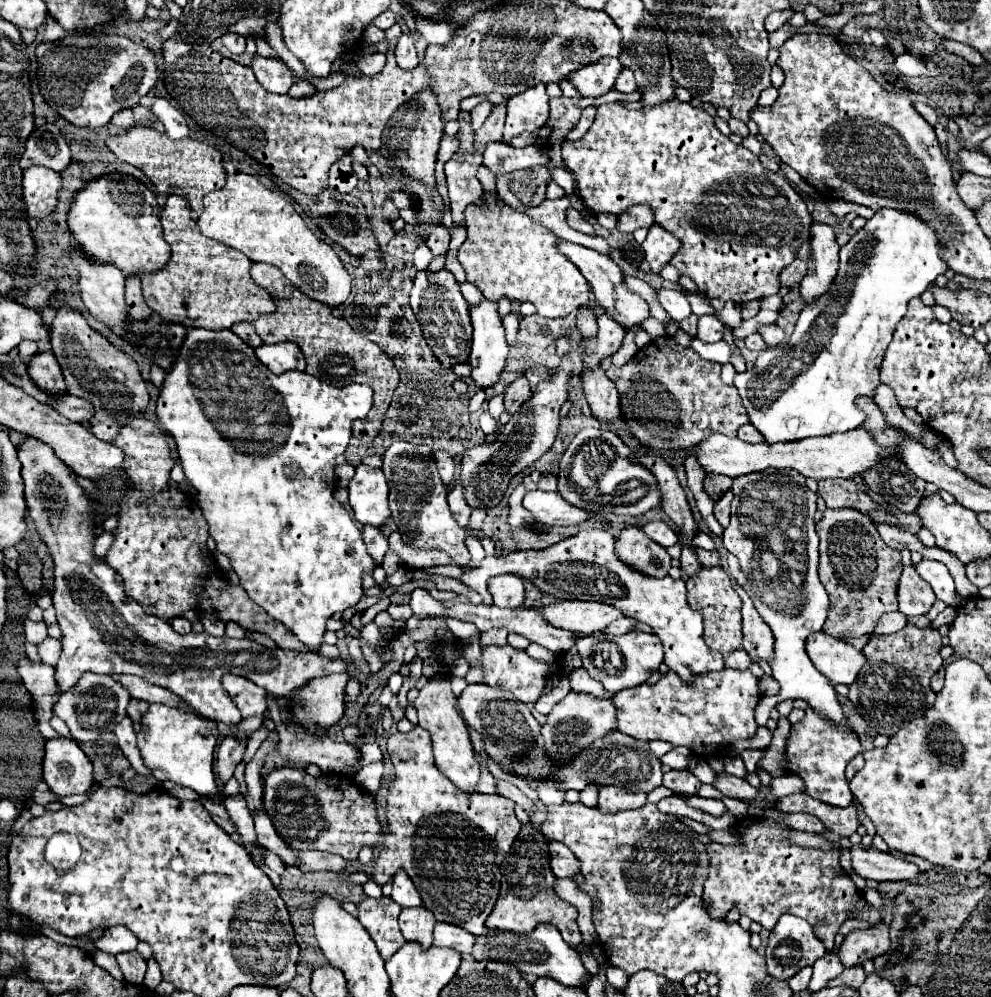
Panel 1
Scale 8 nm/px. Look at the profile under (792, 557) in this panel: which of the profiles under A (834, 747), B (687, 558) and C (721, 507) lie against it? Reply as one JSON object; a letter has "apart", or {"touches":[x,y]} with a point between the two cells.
{"A":{"touches":[827,720]},"B":"apart","C":{"touches":[730,505]}}

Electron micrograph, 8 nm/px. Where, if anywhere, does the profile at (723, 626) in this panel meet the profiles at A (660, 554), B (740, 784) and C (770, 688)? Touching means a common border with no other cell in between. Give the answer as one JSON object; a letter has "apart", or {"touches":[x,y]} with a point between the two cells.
{"A":"apart","B":"apart","C":"apart"}

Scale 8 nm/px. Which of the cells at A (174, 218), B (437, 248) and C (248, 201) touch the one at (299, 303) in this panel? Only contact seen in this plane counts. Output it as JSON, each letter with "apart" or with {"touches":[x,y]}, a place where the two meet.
{"A":{"touches":[267,293]},"B":"apart","C":{"touches":[293,284]}}

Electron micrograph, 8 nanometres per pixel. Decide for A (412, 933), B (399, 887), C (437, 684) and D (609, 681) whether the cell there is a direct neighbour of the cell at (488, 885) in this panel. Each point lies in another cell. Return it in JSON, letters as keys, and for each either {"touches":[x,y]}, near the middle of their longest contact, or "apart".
{"A":{"touches":[430,911]},"B":{"touches":[411,881]},"C":{"touches":[437,766]},"D":"apart"}

